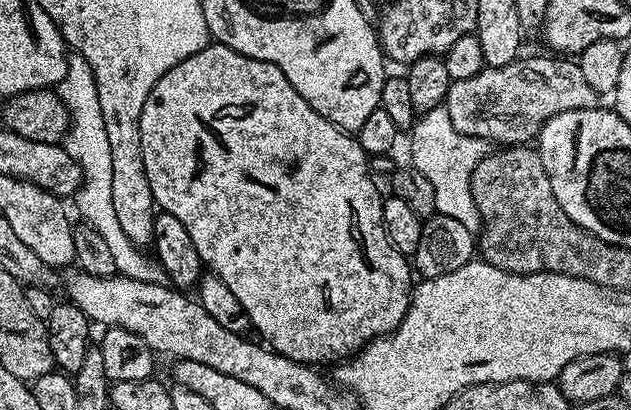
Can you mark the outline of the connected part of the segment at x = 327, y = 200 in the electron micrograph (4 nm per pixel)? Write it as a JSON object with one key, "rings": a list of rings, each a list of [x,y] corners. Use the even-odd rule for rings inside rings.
{"rings":[[[208,43],[201,51],[197,51],[197,55],[189,55],[189,59],[177,63],[177,67],[173,67],[168,73],[161,75],[161,79],[157,79],[157,83],[153,87],[153,91],[149,91],[149,99],[145,99],[145,107],[141,111],[139,138],[141,139],[141,155],[145,159],[145,175],[149,179],[149,191],[153,191],[156,206],[162,212],[181,219],[185,231],[189,231],[189,239],[193,239],[193,247],[197,247],[197,255],[203,260],[204,266],[210,272],[216,273],[229,286],[229,291],[233,291],[233,295],[237,295],[237,299],[241,299],[241,307],[245,307],[245,311],[251,320],[251,329],[254,332],[259,332],[260,335],[258,334],[258,336],[276,353],[285,355],[294,361],[299,361],[302,365],[323,367],[326,361],[338,363],[347,360],[349,357],[354,357],[364,345],[374,341],[377,337],[384,337],[385,334],[392,333],[401,323],[401,319],[405,319],[405,311],[409,311],[409,303],[413,292],[413,280],[411,281],[413,269],[408,258],[399,253],[397,247],[393,247],[393,243],[389,243],[389,235],[383,226],[383,197],[381,192],[379,193],[378,187],[375,186],[374,179],[376,180],[376,178],[373,176],[372,166],[369,164],[369,155],[360,147],[358,140],[352,134],[345,132],[344,129],[339,129],[333,123],[329,123],[329,119],[317,115],[317,111],[313,111],[313,107],[309,107],[309,103],[305,103],[305,99],[301,99],[301,95],[297,95],[293,83],[289,83],[289,79],[285,79],[285,75],[281,70],[273,67],[273,63],[265,63],[261,59],[249,59],[224,45]]]}

